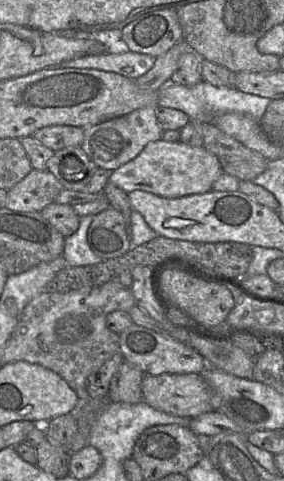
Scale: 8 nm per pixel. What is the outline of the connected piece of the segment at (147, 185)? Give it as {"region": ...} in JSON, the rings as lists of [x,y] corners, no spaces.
{"region":[[[157,140],[149,142],[133,160],[112,171],[110,182],[126,193],[136,190],[148,192],[163,198],[181,198],[204,194],[212,190],[213,183],[223,174],[218,158],[203,147],[190,147],[177,142]]]}

